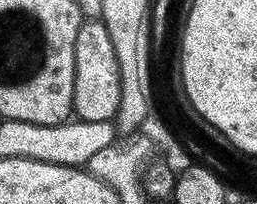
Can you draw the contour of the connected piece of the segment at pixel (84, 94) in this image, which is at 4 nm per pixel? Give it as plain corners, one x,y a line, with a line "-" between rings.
85,20
79,25
77,44
73,51
75,79
73,80
73,114
76,119
112,121
121,103
121,73
117,55
109,40
108,29
100,20

